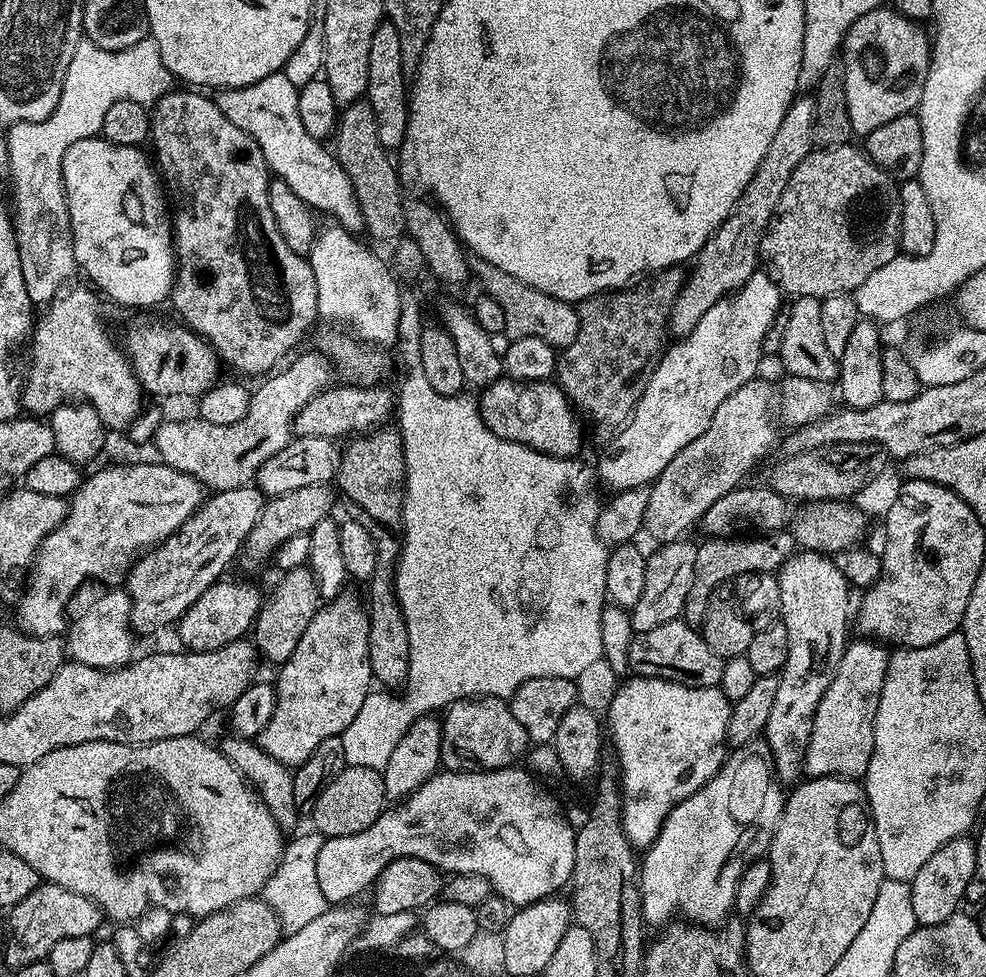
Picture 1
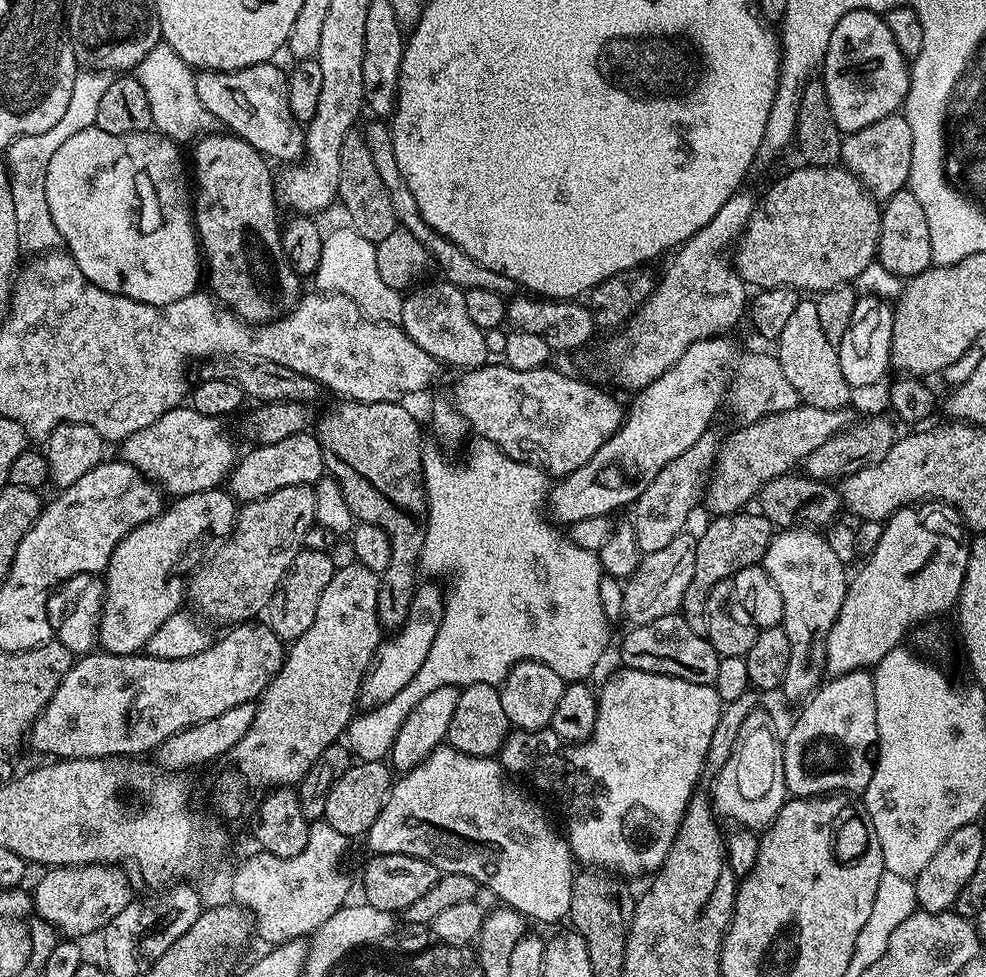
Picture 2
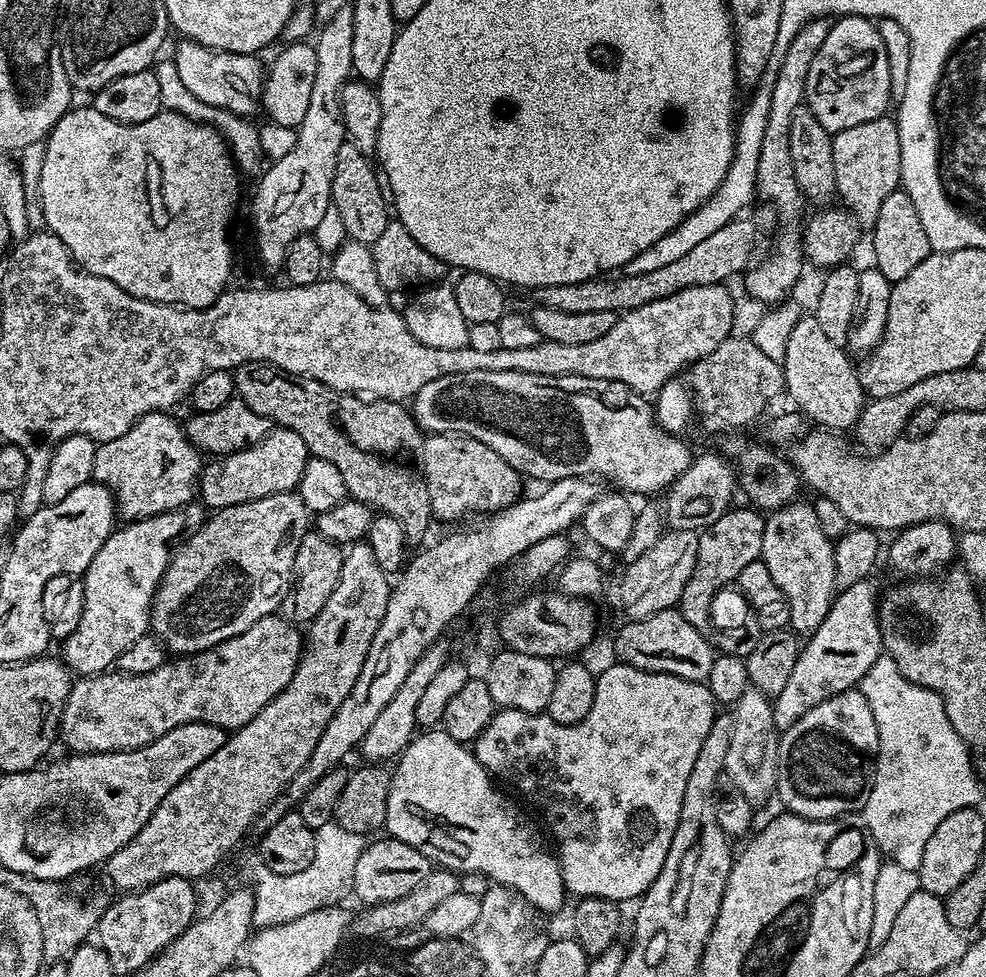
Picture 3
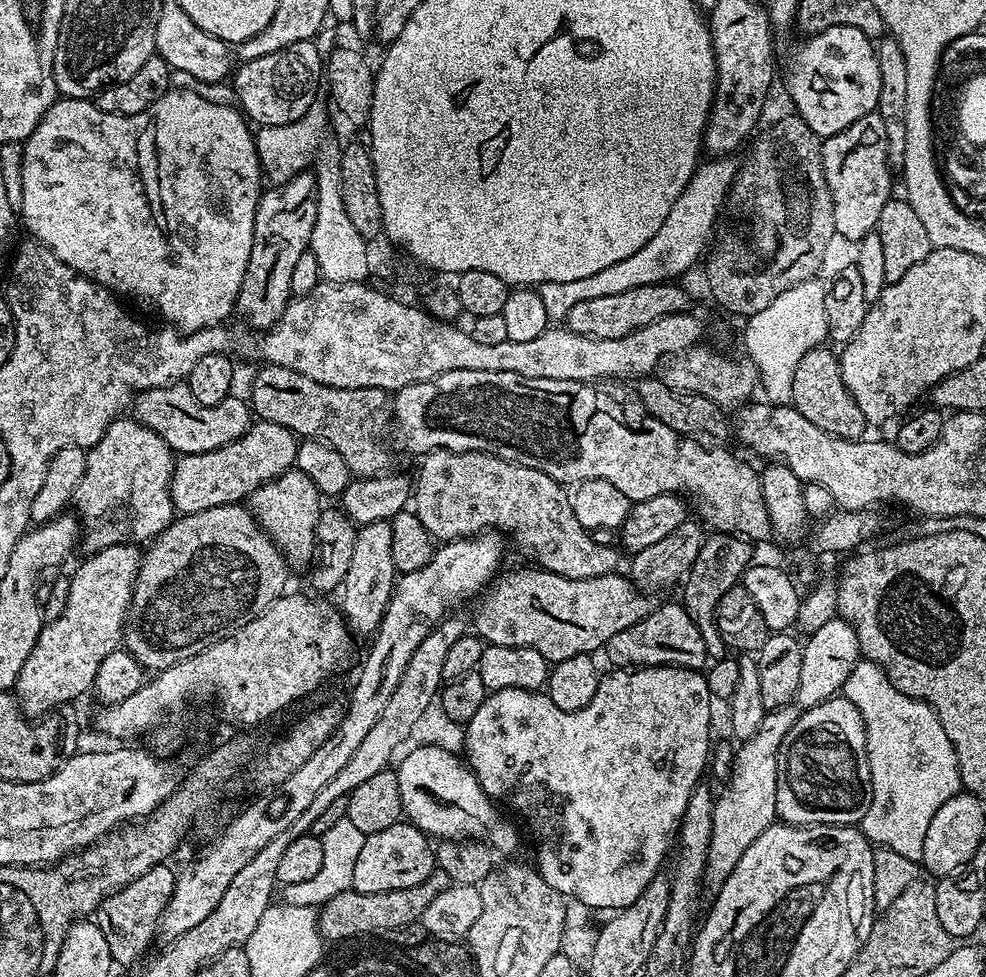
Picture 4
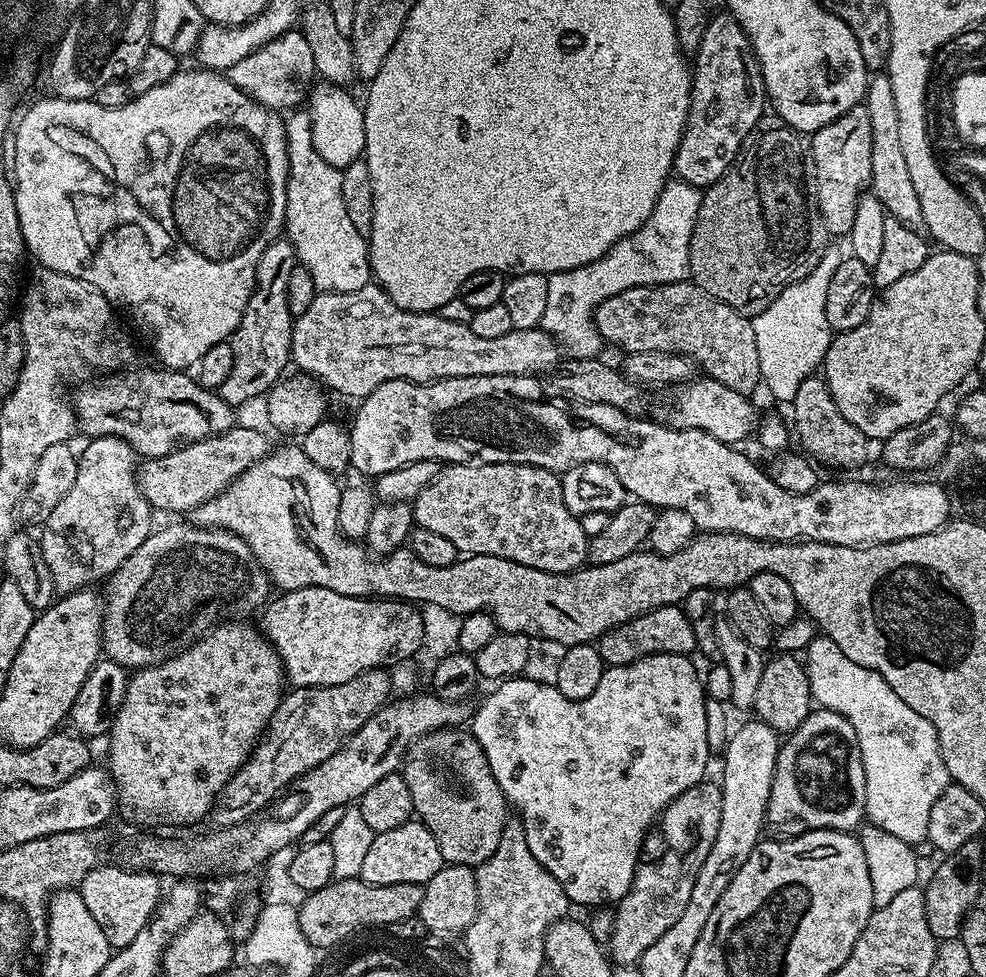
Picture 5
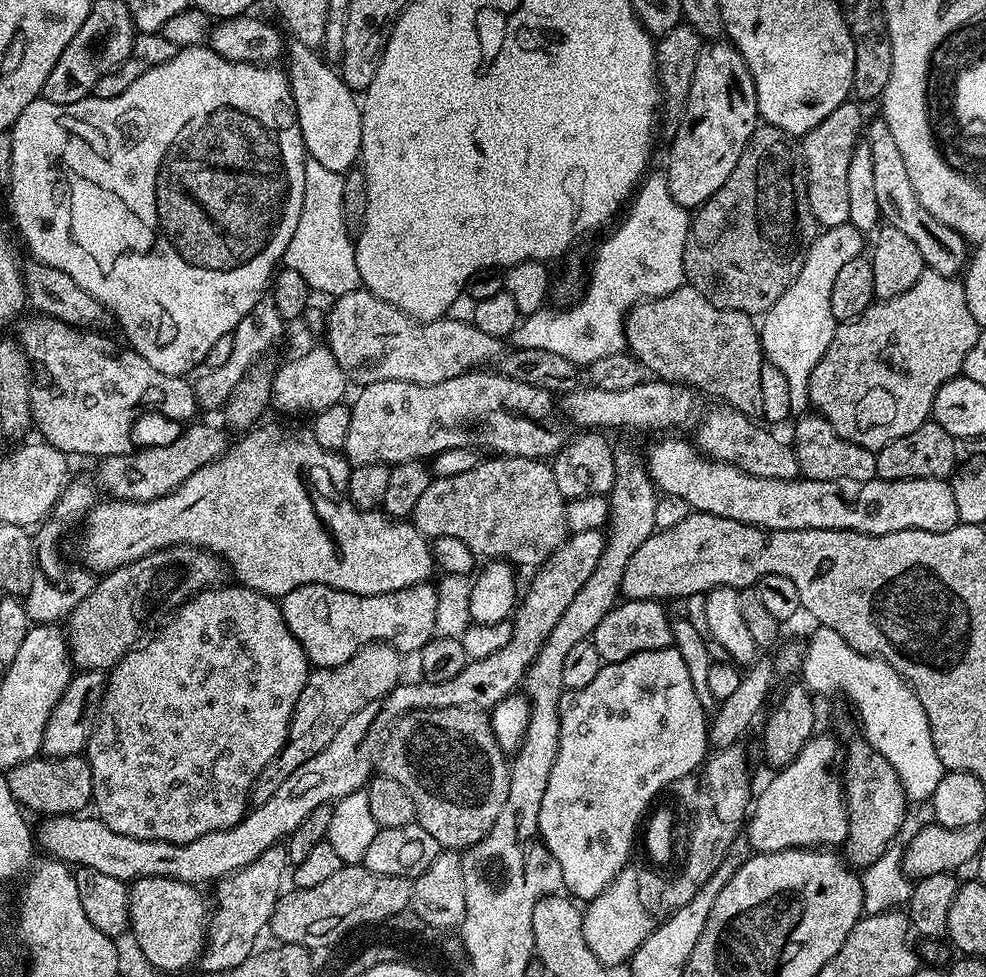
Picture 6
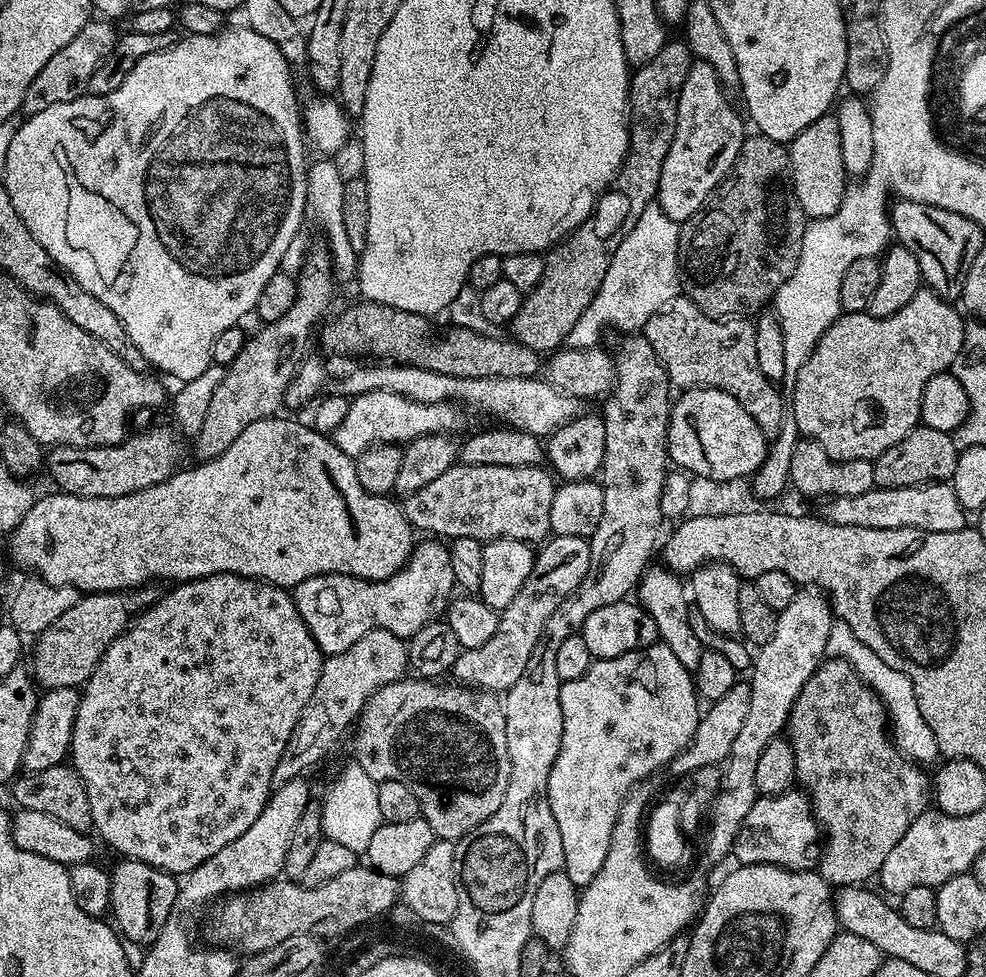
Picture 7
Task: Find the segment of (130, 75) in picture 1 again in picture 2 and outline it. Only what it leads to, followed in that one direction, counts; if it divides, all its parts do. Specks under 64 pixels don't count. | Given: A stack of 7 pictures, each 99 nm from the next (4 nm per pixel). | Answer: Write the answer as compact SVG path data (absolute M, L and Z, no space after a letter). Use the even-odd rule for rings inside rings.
M158 43L146 58L134 69L134 77L146 90L146 98L150 101L150 114L152 115L152 128L160 135L169 137L177 142L197 138L211 133L212 127L217 127L218 121L214 114L210 114L198 102L198 90L196 89L196 77L193 69L189 68L178 54L166 43ZM99 70L77 71L74 94L70 94L70 106L66 106L66 114L62 114L61 120L42 134L18 138L6 150L10 194L14 194L14 215L20 227L20 246L25 253L43 254L55 252L61 247L58 226L54 226L50 206L46 206L46 166L50 166L54 150L58 150L66 138L78 134L78 130L86 130L95 125L98 101L106 91L108 82L109 77Z

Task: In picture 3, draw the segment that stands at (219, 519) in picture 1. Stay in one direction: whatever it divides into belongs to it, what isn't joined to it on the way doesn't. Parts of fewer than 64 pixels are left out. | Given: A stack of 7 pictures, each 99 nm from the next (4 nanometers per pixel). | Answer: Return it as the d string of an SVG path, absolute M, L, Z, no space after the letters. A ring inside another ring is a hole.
M193 502L184 505L179 512L163 512L157 516L147 516L141 520L131 521L121 525L124 526L122 528L117 527L108 536L98 553L94 554L94 558L88 565L85 565L83 571L85 574L82 574L84 586L81 621L78 622L77 628L62 640L64 644L62 659L73 673L85 677L95 676L97 672L109 671L119 661L120 655L130 650L130 646L134 646L138 638L147 635L151 627L152 599L160 584L160 579L164 577L164 572L168 569L170 549L185 535L184 527L187 524L199 526L204 523L205 519L204 505Z

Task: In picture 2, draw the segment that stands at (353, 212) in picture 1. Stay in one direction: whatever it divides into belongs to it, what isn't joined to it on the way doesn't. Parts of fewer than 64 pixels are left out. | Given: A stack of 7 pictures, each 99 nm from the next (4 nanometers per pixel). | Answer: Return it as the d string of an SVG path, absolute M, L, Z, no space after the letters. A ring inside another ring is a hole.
M276 62L255 64L249 68L243 68L237 72L205 72L195 73L196 89L198 90L198 102L221 125L225 124L227 131L233 136L240 136L254 150L258 150L269 161L284 160L280 162L295 162L304 155L304 128L294 118L290 110L290 98L288 97L288 78L285 69L280 69Z

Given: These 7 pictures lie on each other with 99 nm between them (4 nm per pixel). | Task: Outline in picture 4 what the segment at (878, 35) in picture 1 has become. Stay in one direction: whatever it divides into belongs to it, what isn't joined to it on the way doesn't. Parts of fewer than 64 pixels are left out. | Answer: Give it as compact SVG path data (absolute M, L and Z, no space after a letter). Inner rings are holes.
M827 28L809 35L808 40L792 56L788 64L788 96L792 99L795 115L801 116L818 137L833 136L838 130L846 130L850 122L858 122L866 114L876 111L881 78L878 75L876 44L857 28Z

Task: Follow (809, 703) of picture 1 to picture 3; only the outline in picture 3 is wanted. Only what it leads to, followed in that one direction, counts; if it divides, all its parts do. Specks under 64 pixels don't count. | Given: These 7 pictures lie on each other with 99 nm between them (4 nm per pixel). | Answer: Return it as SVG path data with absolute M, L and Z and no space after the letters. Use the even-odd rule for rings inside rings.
M793 502L765 519L760 559L766 570L778 582L778 590L790 602L790 628L793 633L807 638L826 618L838 595L835 580L835 550L833 541L822 534L818 514L811 503ZM801 632L801 633L800 633Z

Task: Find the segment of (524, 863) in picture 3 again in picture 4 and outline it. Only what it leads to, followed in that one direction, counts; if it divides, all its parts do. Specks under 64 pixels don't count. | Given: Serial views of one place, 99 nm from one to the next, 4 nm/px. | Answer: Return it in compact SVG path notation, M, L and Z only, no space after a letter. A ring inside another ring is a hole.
M422 746L407 755L406 760L395 769L395 774L407 823L430 838L439 838L444 842L459 842L469 838L480 842L486 838L497 853L515 850L515 826L496 816L492 809L492 797L482 790L471 768L457 753L447 752L438 746Z

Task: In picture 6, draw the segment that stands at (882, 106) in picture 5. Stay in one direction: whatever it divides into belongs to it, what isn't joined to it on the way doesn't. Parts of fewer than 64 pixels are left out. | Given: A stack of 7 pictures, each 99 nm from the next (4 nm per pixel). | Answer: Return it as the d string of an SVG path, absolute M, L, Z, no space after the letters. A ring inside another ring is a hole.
M876 118L876 121L869 128L867 125L866 140L870 146L870 158L874 162L874 194L878 198L878 210L881 217L891 227L902 230L902 234L907 234L913 240L914 246L918 246L918 251L922 254L927 271L937 272L943 276L956 276L965 267L966 257L970 252L970 248L964 245L965 237L959 232L950 230L950 226L946 226L944 222L938 222L938 218L934 218L934 214L930 214L920 205L914 194L914 186L910 186L910 176L906 174L903 167L902 154L898 154L898 146L894 143L894 136L890 134L883 118Z

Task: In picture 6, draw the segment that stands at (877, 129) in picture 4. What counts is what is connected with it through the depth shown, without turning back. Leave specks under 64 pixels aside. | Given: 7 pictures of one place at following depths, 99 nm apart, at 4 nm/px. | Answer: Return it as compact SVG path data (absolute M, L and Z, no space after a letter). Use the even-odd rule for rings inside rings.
M845 102L833 110L831 114L826 114L814 130L810 130L802 138L802 155L804 157L804 185L806 194L810 202L810 214L814 214L817 225L821 229L833 228L848 224L850 214L850 197L846 190L846 173L850 170L850 158L854 154L856 145L862 136L862 124L860 128L860 108L859 103Z

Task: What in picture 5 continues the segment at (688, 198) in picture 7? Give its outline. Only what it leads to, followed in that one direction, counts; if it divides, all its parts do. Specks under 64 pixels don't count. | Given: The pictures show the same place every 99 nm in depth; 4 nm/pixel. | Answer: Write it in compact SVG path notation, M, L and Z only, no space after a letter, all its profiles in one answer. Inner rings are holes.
M731 14L713 15L706 26L706 34L702 34L702 42L694 54L692 73L692 97L688 121L676 151L674 172L681 180L692 184L695 188L707 190L711 184L717 184L726 174L726 170L734 162L746 134L754 130L760 117L766 112L766 93L764 79L760 73L760 63L752 52L752 43L742 30L742 26Z

